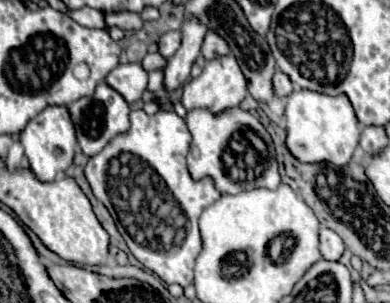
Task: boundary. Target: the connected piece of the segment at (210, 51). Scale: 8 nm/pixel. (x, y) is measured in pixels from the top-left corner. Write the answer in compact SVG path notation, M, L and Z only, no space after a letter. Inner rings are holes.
M208 30L206 40L204 40L204 46L202 46L202 56L206 60L210 60L210 58L220 58L222 54L230 54L228 44L218 34L214 34L212 30Z

